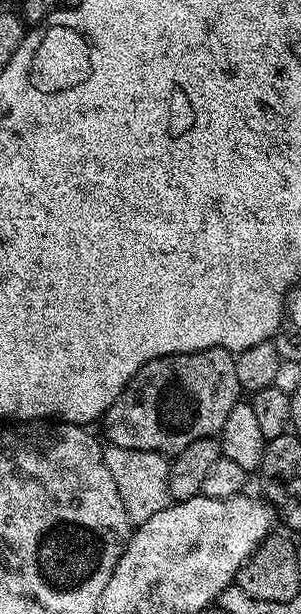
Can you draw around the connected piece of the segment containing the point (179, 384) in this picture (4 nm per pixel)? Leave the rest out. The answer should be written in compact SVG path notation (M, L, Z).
M209 348L192 354L170 354L153 359L136 372L103 415L101 427L112 446L174 456L189 448L193 440L216 437L240 401L232 351Z

